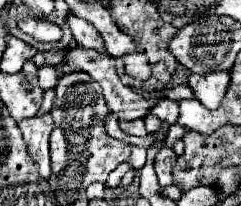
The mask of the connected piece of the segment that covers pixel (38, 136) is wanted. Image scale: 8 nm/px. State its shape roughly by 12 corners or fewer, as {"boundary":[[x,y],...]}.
{"boundary":[[51,114],[21,120],[29,158],[39,176],[51,174]]}

